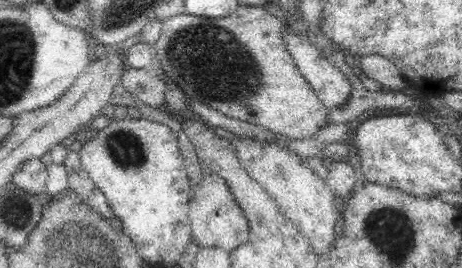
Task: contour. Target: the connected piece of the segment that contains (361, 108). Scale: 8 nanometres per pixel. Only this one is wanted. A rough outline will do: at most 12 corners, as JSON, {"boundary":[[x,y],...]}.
{"boundary":[[347,73],[347,102],[331,108],[329,124],[359,119],[368,109],[416,105],[403,92],[367,90]]}

